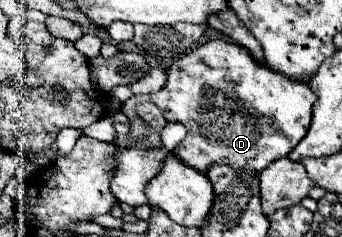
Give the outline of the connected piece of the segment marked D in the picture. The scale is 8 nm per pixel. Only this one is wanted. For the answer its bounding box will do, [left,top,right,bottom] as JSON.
[119,40,317,174]

